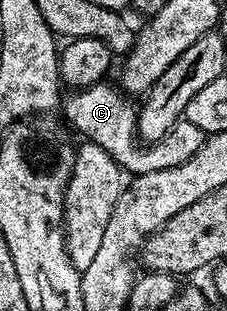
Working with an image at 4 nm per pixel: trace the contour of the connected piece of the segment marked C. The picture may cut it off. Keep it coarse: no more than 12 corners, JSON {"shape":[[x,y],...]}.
{"shape":[[103,83],[65,98],[69,128],[127,174],[188,163],[208,134],[183,119],[140,143],[138,114]]}

